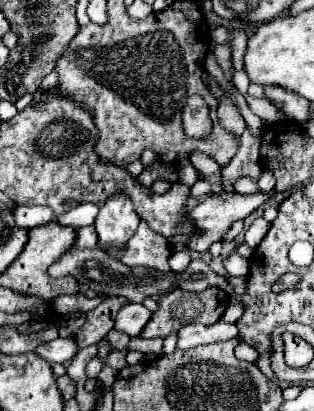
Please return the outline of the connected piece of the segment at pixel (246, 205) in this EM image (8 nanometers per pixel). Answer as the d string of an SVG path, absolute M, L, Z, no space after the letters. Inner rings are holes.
M222 191L220 195L208 195L206 199L202 199L190 213L188 217L194 221L196 229L200 231L200 235L196 237L190 237L190 243L188 247L192 251L206 251L214 241L220 241L222 235L230 229L230 225L234 221L244 221L252 211L256 211L258 207L262 207L266 201L270 201L272 197L276 195L276 191L268 191L268 193L262 193L262 191L256 191L252 195L242 195L238 191Z

